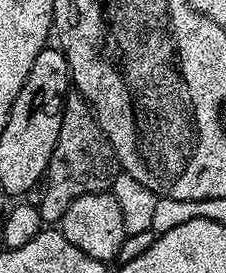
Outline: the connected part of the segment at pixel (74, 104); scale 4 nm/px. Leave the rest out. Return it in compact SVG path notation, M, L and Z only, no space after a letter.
M72 94L65 99L62 126L58 130L58 142L54 146L54 154L48 163L46 179L43 181L44 197L38 200L43 223L56 224L66 214L70 202L74 198L82 198L86 194L109 191L118 176L116 155L102 130L98 126L96 116L88 101L79 94Z

